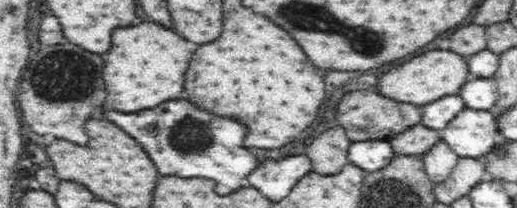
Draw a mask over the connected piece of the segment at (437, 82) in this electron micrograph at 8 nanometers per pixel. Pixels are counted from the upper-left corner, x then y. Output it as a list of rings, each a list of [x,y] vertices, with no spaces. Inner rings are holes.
[[[431,50],[423,56],[411,58],[409,62],[379,76],[379,94],[399,103],[423,106],[436,102],[446,96],[457,95],[460,88],[470,79],[467,59],[447,50]]]

